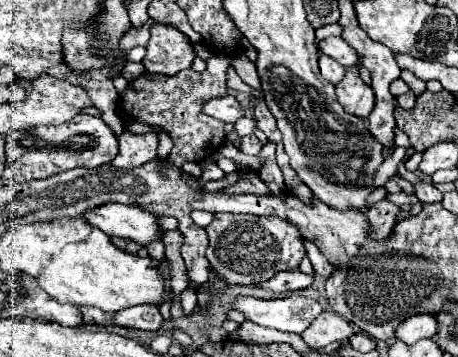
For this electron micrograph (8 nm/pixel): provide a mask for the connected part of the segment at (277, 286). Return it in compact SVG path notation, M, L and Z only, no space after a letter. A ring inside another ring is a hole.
M296 268L290 272L280 272L262 284L250 284L250 286L258 286L272 292L296 292L308 288L312 282L314 282L314 274L304 274L300 268Z

